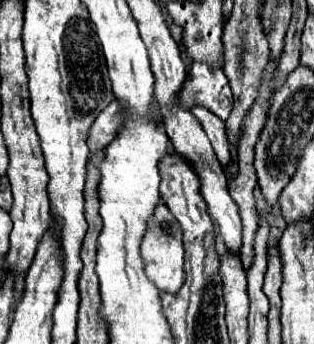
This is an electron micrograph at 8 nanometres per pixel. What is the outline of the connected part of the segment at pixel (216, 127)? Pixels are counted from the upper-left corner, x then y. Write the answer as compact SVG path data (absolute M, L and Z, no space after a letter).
M193 107L191 113L203 125L203 129L205 129L205 133L207 133L207 137L215 149L219 163L223 167L227 167L231 161L231 155L229 155L229 141L227 141L227 133L225 133L225 123L205 107Z

